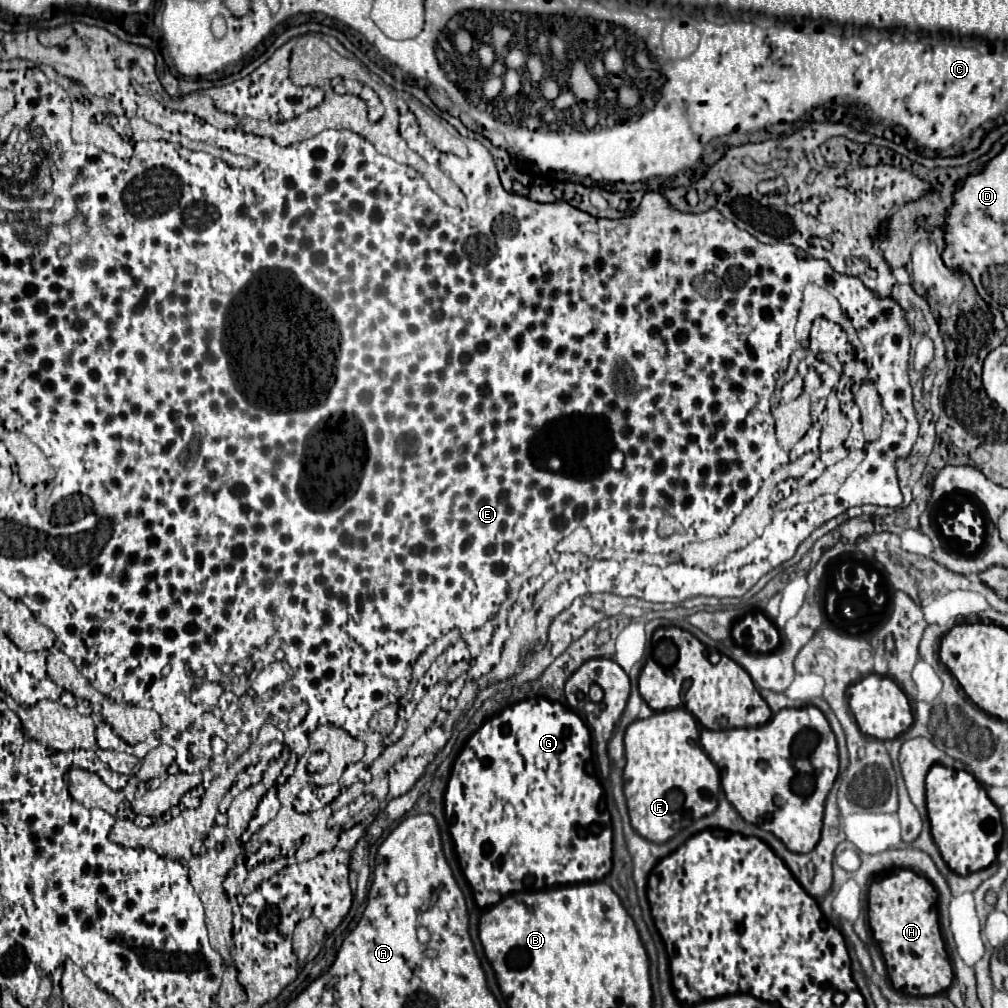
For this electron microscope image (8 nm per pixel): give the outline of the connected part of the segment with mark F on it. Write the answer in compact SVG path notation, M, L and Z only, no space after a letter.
M682 708L656 712L646 720L636 720L624 736L626 768L624 794L630 822L640 836L650 842L666 842L692 822L712 814L718 806L720 770L702 750L700 726Z

